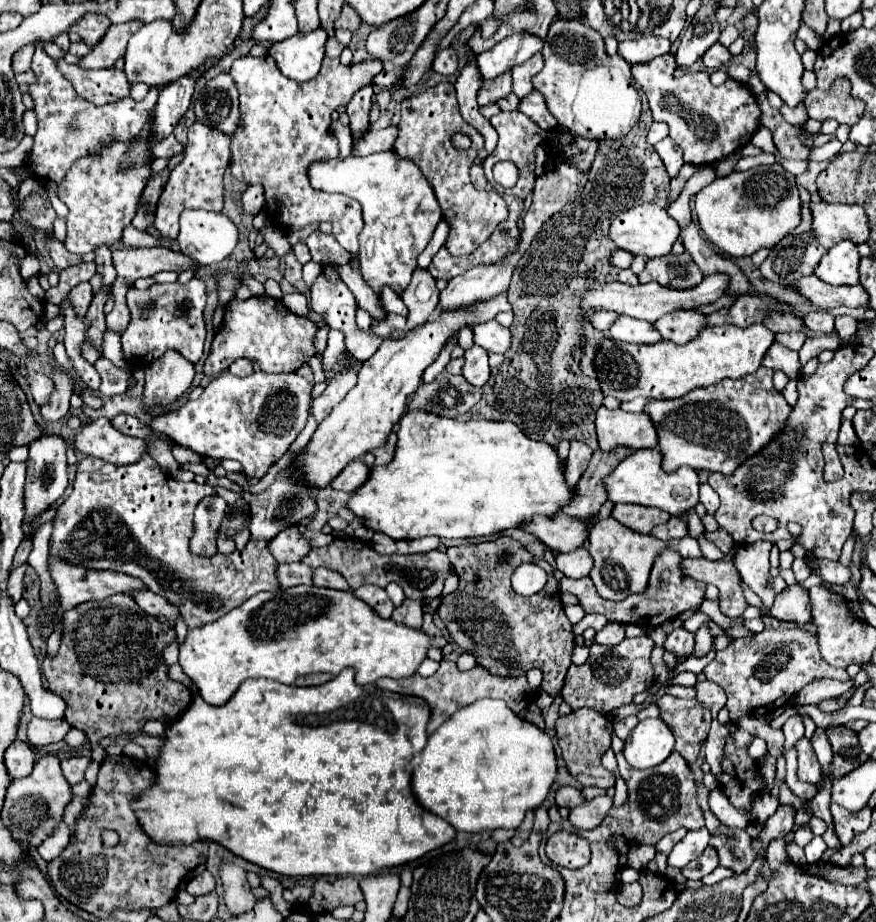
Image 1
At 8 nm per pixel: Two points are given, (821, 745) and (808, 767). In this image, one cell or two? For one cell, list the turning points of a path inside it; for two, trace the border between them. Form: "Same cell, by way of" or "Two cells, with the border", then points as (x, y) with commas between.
Two cells, with the border (810, 740), (814, 748), (814, 752), (816, 753), (818, 762), (821, 766), (822, 775)

